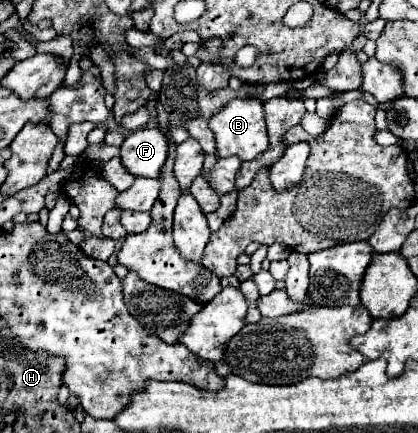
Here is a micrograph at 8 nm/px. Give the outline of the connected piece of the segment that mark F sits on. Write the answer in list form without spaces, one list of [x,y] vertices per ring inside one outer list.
[[[157,128],[131,132],[121,144],[121,162],[133,176],[159,178],[169,154],[169,136]]]

